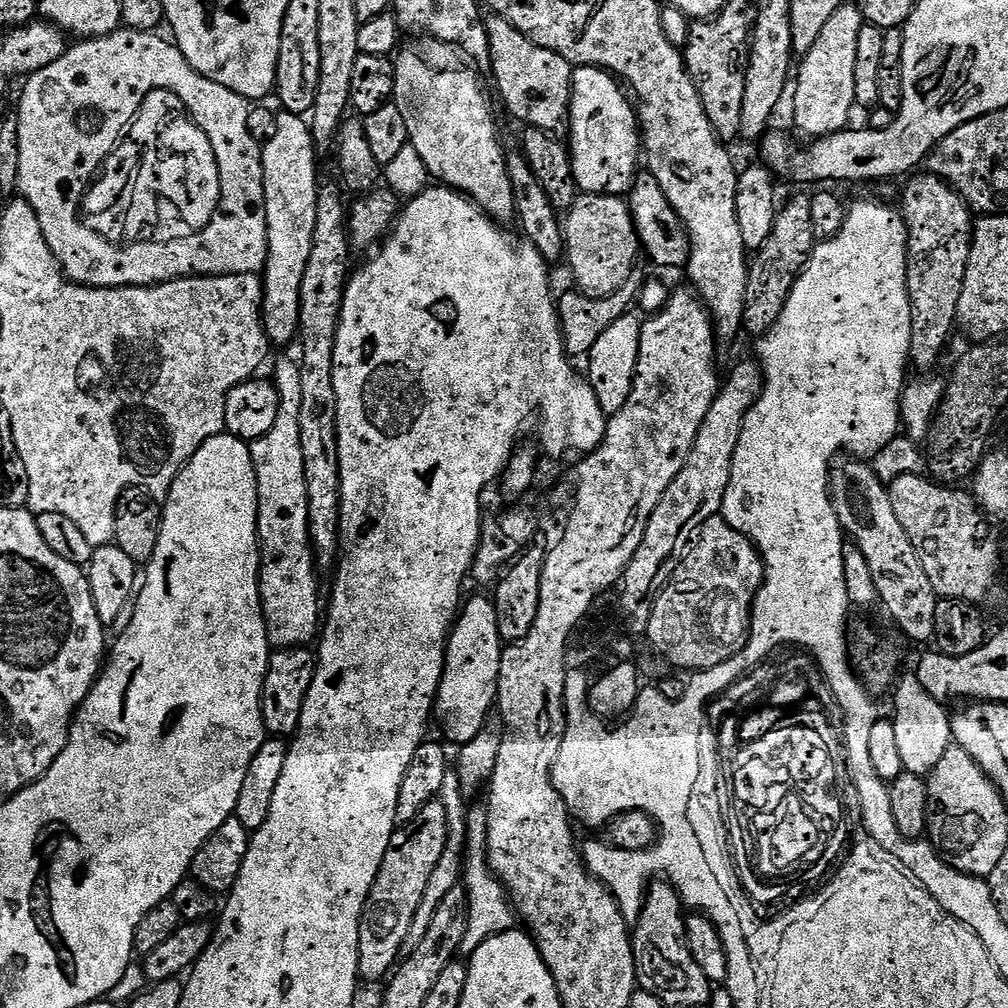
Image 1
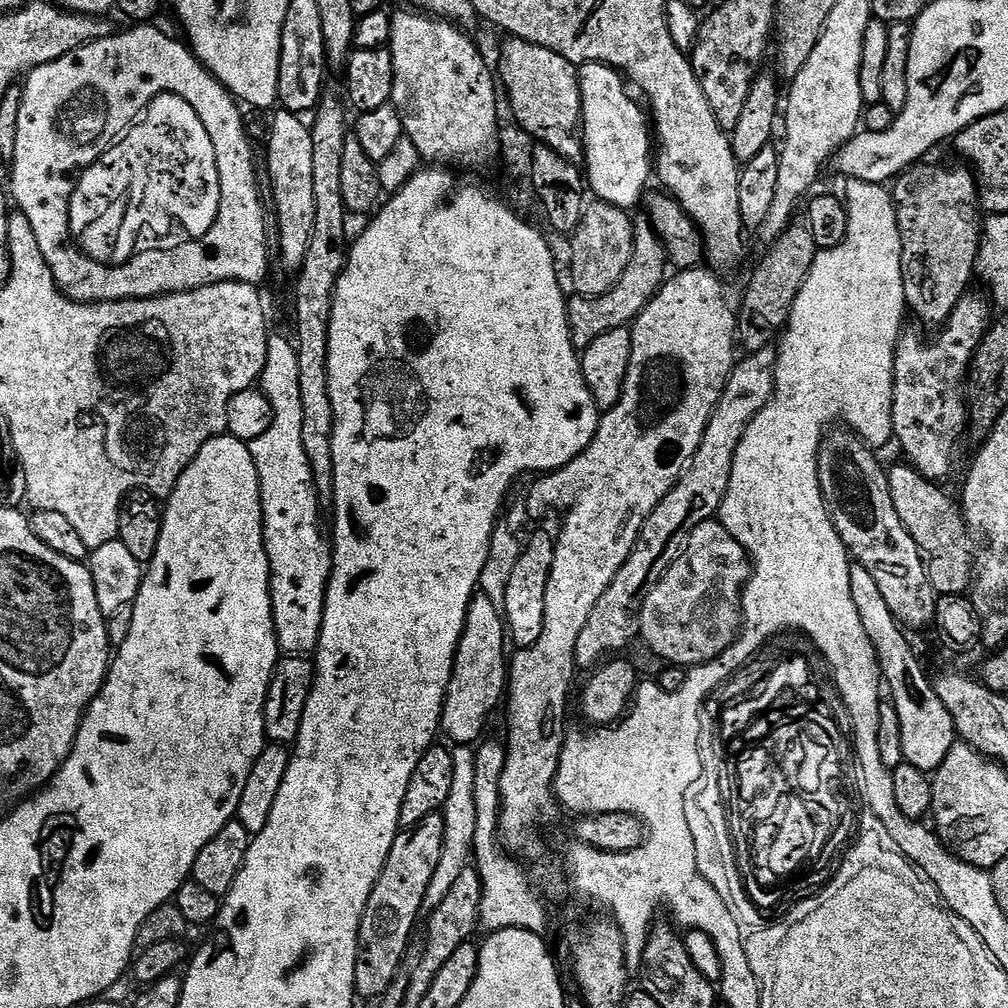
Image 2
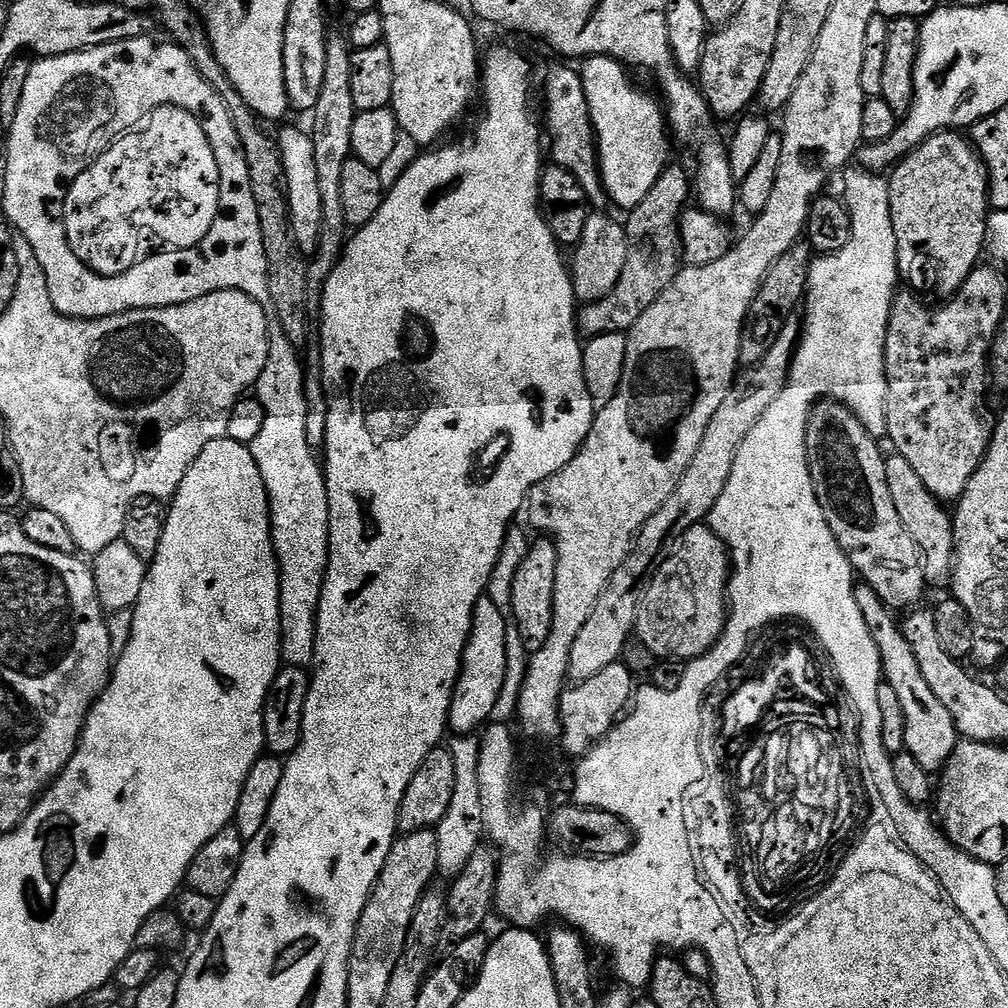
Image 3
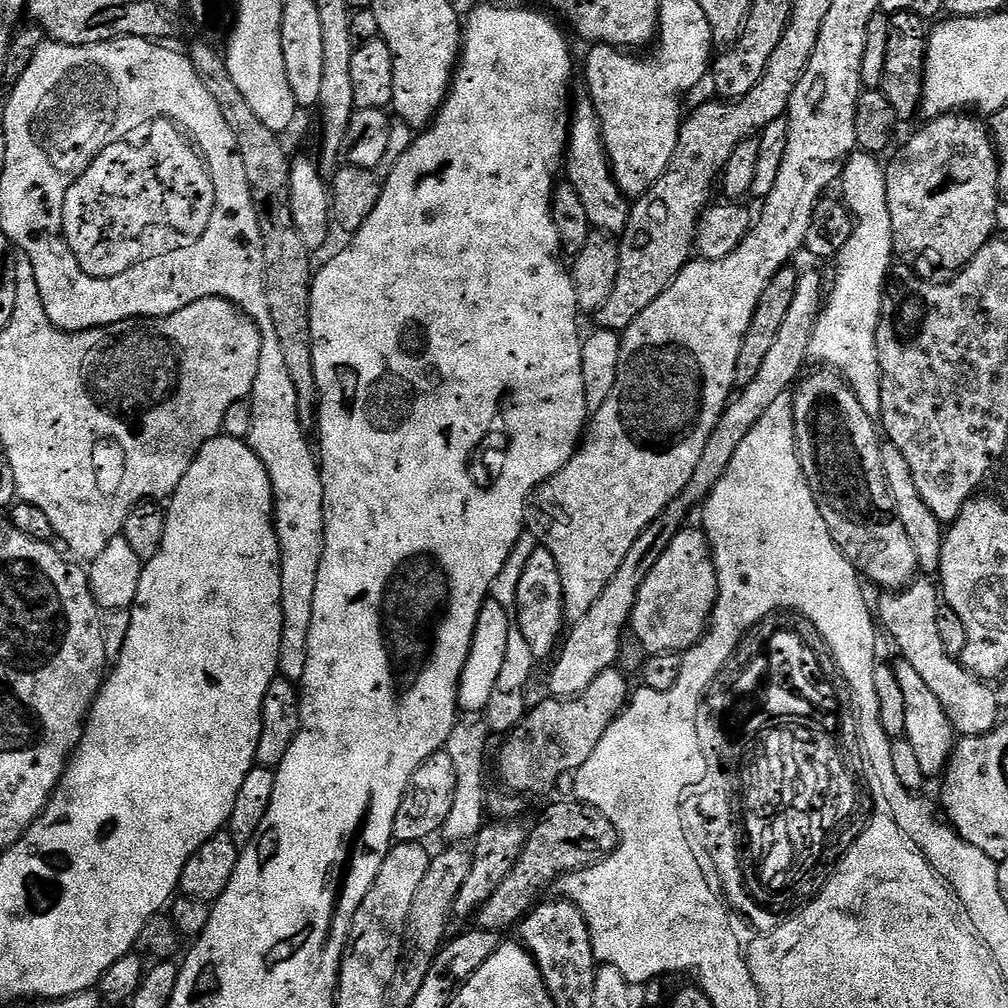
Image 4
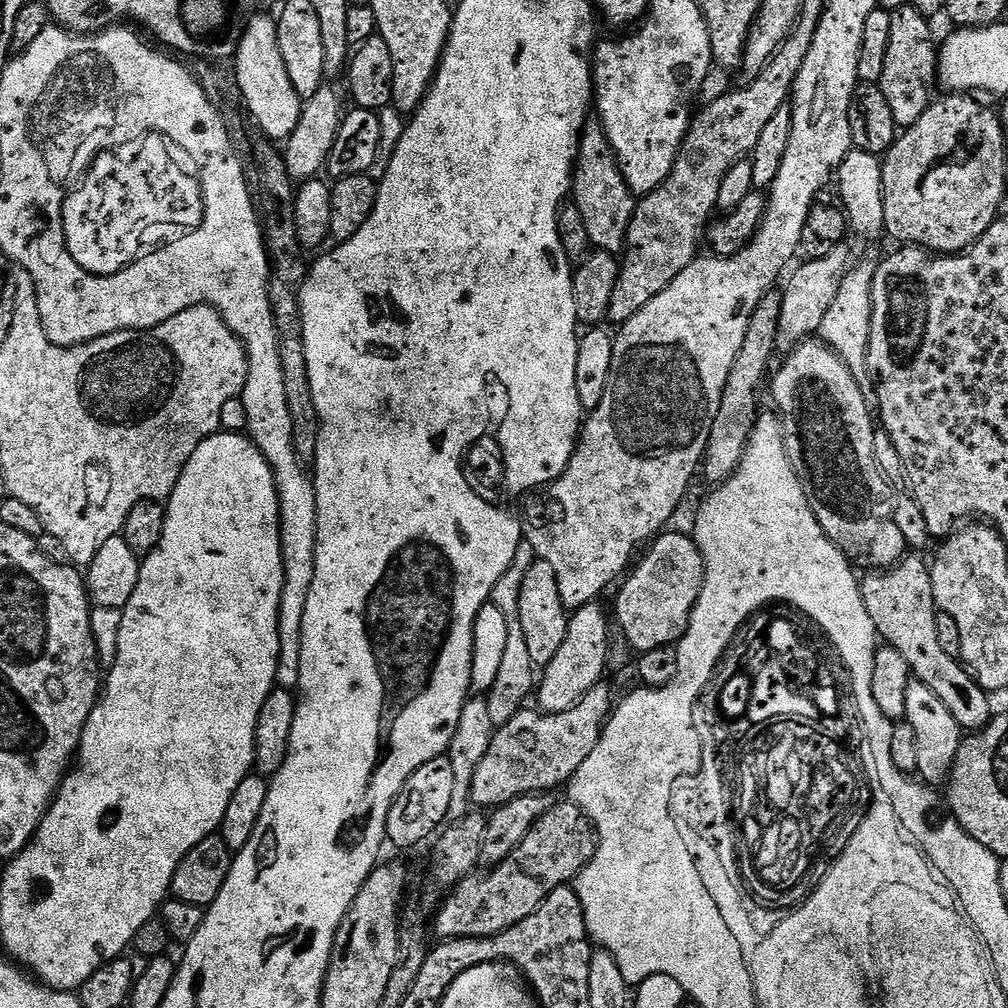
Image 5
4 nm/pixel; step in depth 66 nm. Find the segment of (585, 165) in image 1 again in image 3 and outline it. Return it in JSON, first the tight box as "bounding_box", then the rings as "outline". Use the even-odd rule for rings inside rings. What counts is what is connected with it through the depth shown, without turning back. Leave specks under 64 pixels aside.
{"bounding_box":[579,56,669,210],"outline":[[[588,56],[583,64],[579,73],[590,106],[592,128],[596,131],[600,176],[609,201],[623,210],[631,210],[654,190],[654,182],[658,182],[669,163],[666,113],[659,99],[651,100],[642,89],[632,85],[629,69],[620,61],[610,56]]]}

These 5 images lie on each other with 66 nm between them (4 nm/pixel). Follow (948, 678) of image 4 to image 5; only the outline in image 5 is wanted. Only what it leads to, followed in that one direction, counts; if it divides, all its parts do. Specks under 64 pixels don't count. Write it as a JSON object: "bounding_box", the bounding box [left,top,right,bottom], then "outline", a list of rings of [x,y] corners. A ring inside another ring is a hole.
{"bounding_box":[860,555,994,730],"outline":[[[905,555],[904,559],[893,564],[891,568],[869,571],[865,575],[868,577],[860,580],[860,593],[866,606],[866,614],[870,614],[870,622],[874,622],[877,637],[885,645],[898,650],[902,658],[906,658],[906,662],[912,668],[913,677],[921,680],[926,686],[930,686],[930,690],[934,690],[934,694],[938,694],[938,698],[946,702],[946,710],[954,714],[954,722],[958,722],[964,730],[979,730],[987,726],[994,715],[994,709],[988,705],[989,693],[985,692],[979,684],[970,682],[969,673],[963,667],[948,668],[950,659],[941,649],[941,643],[938,642],[938,626],[936,625],[938,609],[932,593],[932,574],[929,565],[923,564],[916,556],[919,555]]]}

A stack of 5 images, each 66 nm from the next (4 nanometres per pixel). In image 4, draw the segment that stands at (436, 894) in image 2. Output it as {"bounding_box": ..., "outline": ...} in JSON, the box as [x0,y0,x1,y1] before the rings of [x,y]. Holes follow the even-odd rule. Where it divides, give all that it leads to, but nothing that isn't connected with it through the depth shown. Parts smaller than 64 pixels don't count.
{"bounding_box":[442,712,490,846],"outline":[[[470,712],[461,715],[450,730],[446,751],[454,762],[454,774],[458,774],[458,787],[454,790],[454,802],[450,806],[450,815],[446,817],[442,836],[452,846],[459,845],[469,838],[475,838],[486,823],[486,796],[484,800],[484,763],[488,760],[488,738],[490,731],[483,715]]]}

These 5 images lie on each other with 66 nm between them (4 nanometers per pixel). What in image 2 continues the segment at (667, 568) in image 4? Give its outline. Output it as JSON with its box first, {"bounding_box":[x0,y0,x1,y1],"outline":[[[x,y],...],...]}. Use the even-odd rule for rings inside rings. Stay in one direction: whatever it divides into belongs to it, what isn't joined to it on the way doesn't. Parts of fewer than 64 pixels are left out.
{"bounding_box":[639,518,752,670],"outline":[[[713,518],[694,526],[683,552],[644,600],[640,611],[639,639],[648,643],[668,666],[691,670],[697,664],[718,658],[742,631],[742,589],[752,574],[752,565],[748,551],[733,538],[726,526],[720,524],[719,519]]]}

